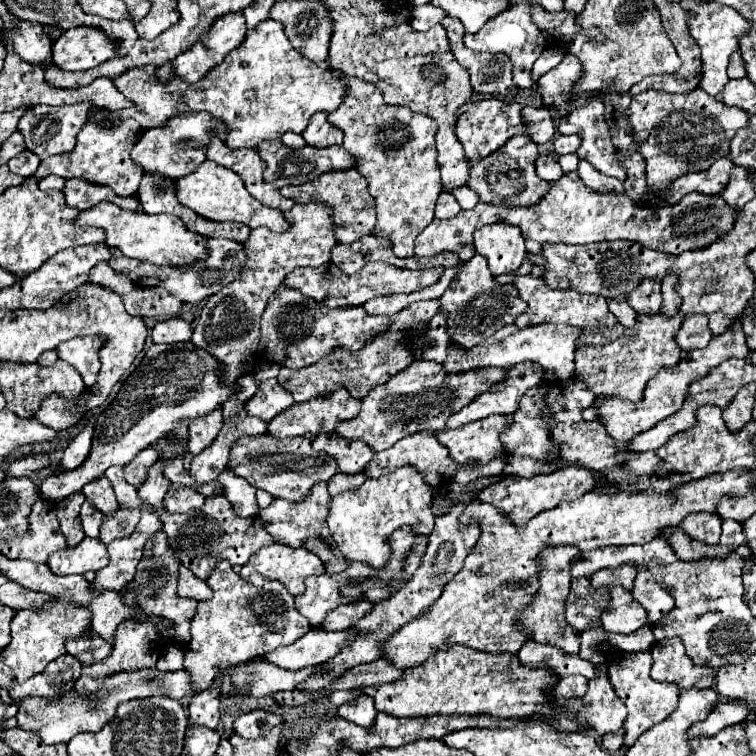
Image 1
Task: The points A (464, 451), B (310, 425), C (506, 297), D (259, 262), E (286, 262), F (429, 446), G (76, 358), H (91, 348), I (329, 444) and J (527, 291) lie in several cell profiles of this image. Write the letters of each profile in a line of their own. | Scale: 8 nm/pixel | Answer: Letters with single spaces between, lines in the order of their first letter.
A
B
C
D E
F
G H
I
J

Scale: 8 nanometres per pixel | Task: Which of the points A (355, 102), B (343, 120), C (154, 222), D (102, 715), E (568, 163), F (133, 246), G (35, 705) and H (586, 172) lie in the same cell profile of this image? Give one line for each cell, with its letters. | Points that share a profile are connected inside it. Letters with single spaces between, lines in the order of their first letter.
A B
C F
D G
E
H

